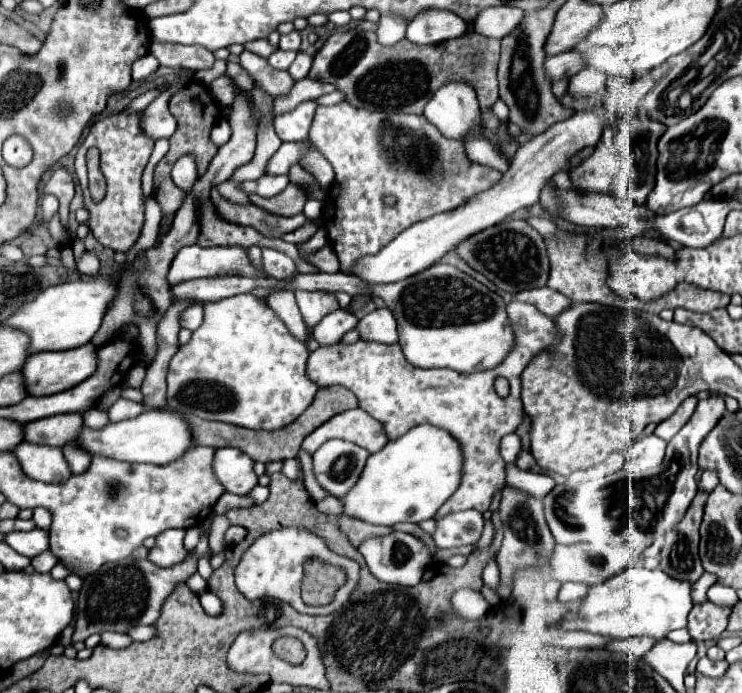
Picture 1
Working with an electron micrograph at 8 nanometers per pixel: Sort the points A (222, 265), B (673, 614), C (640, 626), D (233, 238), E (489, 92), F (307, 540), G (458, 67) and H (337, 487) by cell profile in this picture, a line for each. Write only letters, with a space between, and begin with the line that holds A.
A
B C
D
E G
F
H

